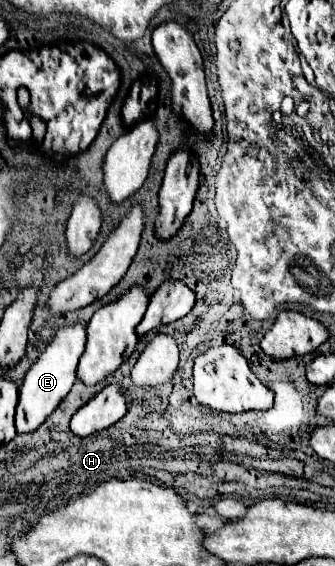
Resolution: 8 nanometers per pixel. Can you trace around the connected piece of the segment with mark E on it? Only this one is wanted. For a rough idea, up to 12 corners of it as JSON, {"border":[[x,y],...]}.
{"border":[[82,320],[60,326],[20,388],[16,430],[36,430],[76,382]]}

